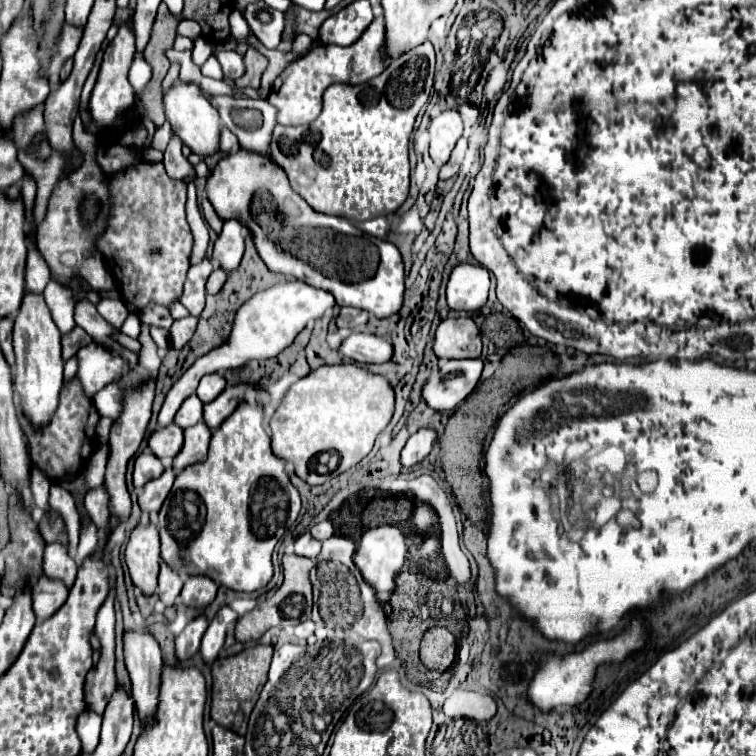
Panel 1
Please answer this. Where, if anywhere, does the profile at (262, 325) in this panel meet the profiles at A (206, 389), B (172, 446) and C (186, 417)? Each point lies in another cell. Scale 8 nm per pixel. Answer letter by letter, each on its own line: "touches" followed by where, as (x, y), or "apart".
A: touches (206, 375)
B: touches (165, 426)
C: touches (181, 405)

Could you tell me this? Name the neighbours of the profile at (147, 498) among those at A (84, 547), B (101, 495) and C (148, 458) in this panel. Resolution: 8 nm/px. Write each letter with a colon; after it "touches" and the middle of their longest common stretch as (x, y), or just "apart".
A: apart
B: apart
C: touches (155, 478)

